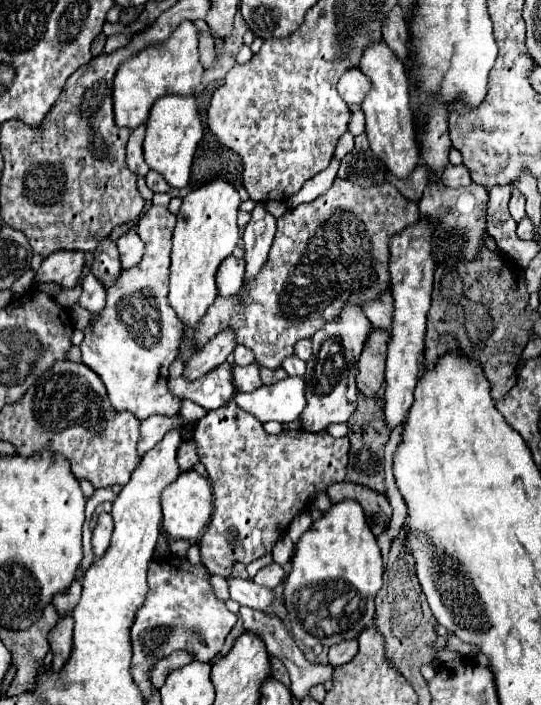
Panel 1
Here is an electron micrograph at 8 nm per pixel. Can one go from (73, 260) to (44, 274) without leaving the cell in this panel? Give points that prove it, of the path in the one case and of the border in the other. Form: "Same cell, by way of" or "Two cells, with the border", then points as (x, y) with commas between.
Same cell, by way of (63, 271)

